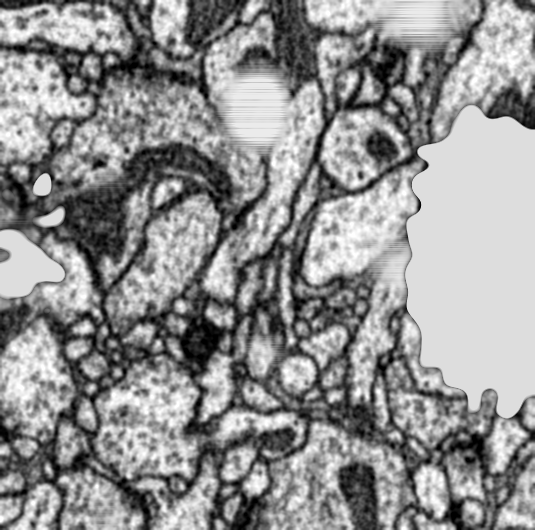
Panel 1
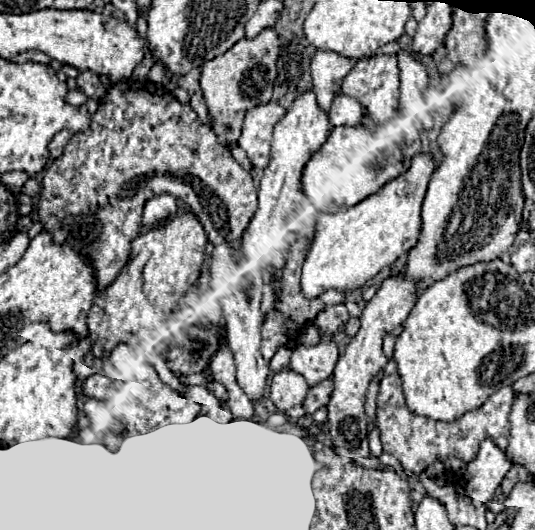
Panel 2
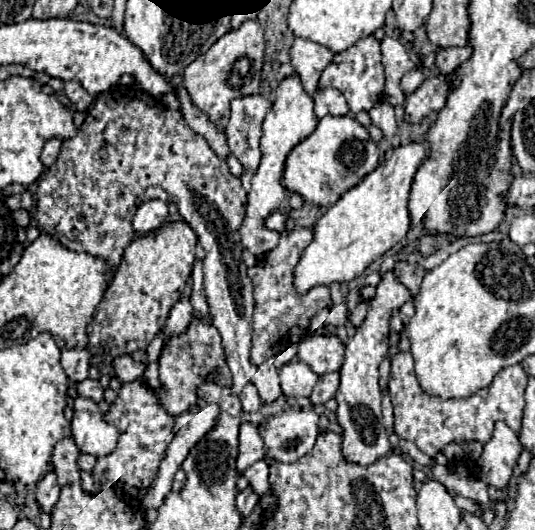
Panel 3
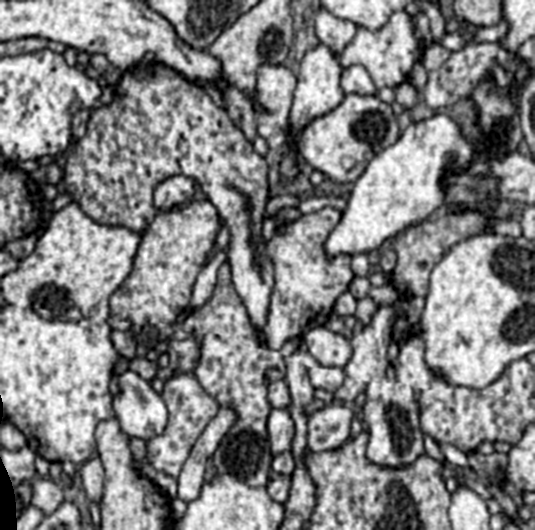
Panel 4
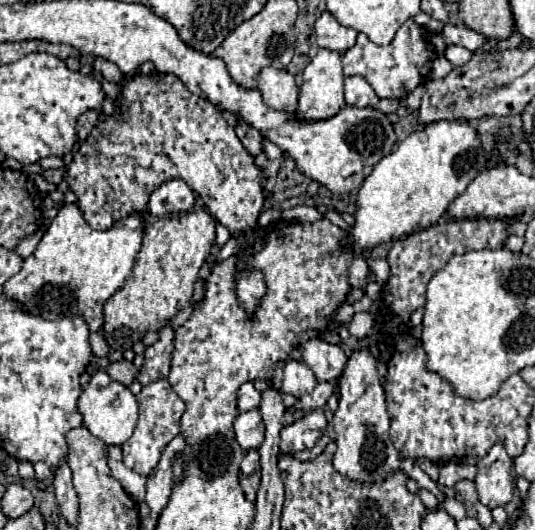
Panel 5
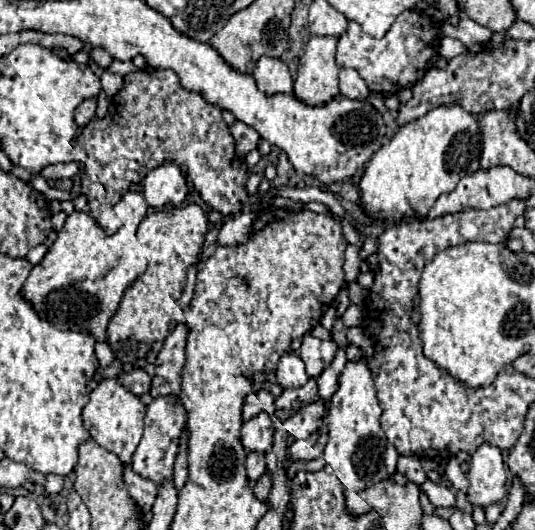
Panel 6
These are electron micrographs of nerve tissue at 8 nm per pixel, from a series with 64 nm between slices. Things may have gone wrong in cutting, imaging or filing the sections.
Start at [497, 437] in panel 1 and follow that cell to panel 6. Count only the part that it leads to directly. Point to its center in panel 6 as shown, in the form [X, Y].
[487, 471]

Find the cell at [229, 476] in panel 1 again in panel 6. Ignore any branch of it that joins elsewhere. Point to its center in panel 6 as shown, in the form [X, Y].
[258, 435]

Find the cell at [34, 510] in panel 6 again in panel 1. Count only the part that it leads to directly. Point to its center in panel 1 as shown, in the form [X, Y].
[12, 482]

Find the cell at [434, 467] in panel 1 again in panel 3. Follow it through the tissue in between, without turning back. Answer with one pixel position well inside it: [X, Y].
[438, 516]

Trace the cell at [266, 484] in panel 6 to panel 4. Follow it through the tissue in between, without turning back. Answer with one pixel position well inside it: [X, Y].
[278, 490]

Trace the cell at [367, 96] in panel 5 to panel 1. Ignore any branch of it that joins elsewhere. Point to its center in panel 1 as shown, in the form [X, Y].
[348, 83]

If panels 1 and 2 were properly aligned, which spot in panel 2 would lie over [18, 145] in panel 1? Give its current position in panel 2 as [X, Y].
[10, 154]

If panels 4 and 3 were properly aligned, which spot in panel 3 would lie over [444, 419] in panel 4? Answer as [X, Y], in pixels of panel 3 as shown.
[413, 425]

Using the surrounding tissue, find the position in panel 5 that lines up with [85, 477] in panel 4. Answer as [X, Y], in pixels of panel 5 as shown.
[54, 476]

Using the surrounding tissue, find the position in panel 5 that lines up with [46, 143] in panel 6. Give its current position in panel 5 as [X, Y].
[39, 134]

